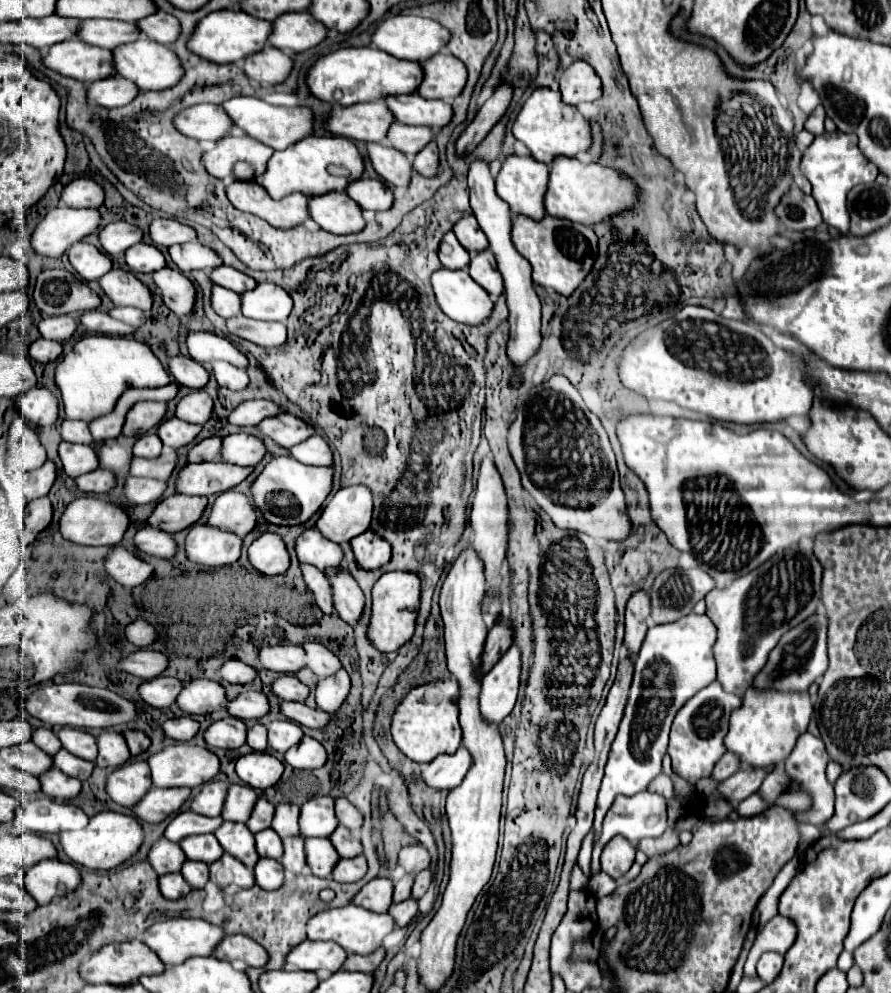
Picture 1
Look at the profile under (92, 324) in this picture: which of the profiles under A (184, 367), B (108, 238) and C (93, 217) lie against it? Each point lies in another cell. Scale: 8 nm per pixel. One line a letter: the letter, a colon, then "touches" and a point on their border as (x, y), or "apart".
A: apart
B: apart
C: apart

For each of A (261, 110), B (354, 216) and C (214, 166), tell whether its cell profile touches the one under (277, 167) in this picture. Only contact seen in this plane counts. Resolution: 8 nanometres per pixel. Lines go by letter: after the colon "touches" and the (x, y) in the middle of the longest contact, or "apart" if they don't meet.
A: touches (293, 143)
B: touches (326, 192)
C: touches (265, 167)

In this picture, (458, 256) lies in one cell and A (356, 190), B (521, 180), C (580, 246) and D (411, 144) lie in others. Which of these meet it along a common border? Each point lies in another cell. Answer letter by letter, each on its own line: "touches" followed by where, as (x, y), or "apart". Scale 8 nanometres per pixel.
A: apart
B: apart
C: apart
D: apart

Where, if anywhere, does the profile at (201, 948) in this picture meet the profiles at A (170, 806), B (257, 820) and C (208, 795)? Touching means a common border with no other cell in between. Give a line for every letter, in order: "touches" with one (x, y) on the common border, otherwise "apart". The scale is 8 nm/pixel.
A: apart
B: apart
C: apart

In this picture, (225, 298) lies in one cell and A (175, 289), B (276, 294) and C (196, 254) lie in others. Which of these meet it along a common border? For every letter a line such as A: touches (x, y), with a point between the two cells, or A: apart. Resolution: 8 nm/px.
A: apart
B: touches (240, 304)
C: apart

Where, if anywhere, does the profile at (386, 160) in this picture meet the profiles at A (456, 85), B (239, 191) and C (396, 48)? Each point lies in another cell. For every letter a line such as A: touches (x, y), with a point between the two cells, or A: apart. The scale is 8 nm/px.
A: apart
B: apart
C: apart

